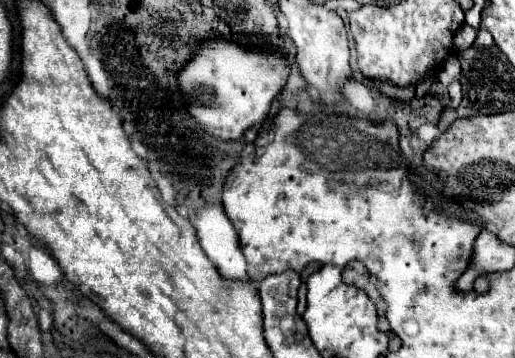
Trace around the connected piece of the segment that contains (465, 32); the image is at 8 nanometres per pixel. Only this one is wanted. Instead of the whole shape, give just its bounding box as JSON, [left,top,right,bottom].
[454,28,478,50]

